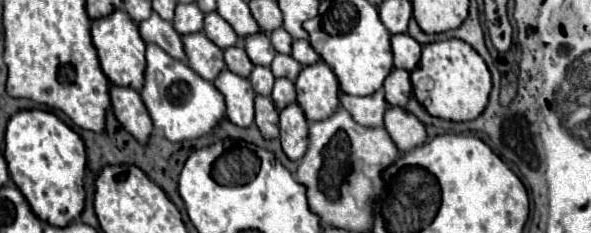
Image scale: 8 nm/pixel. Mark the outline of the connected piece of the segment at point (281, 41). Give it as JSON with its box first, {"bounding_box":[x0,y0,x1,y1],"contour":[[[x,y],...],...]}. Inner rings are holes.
{"bounding_box":[269,27,293,55],"contour":[[[279,27],[279,29],[271,31],[271,33],[269,33],[269,39],[271,39],[271,43],[273,43],[275,51],[285,53],[285,55],[289,55],[289,53],[291,53],[291,43],[293,43],[293,39],[291,39],[291,35],[289,35],[283,27]]]}

